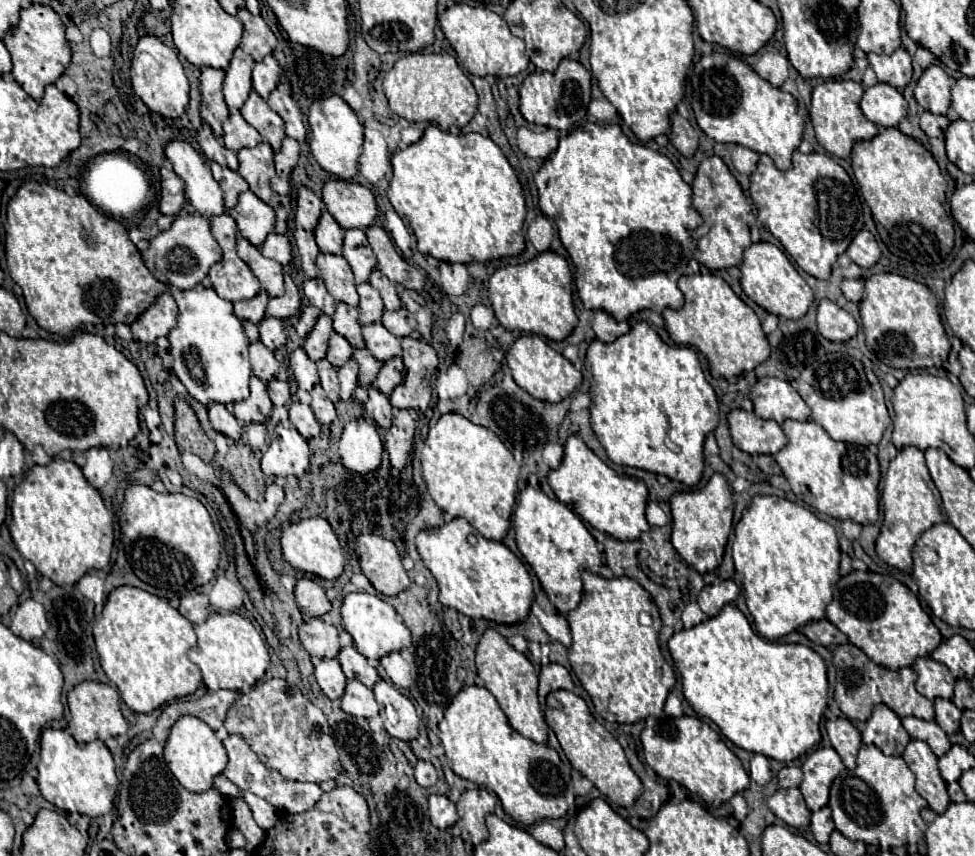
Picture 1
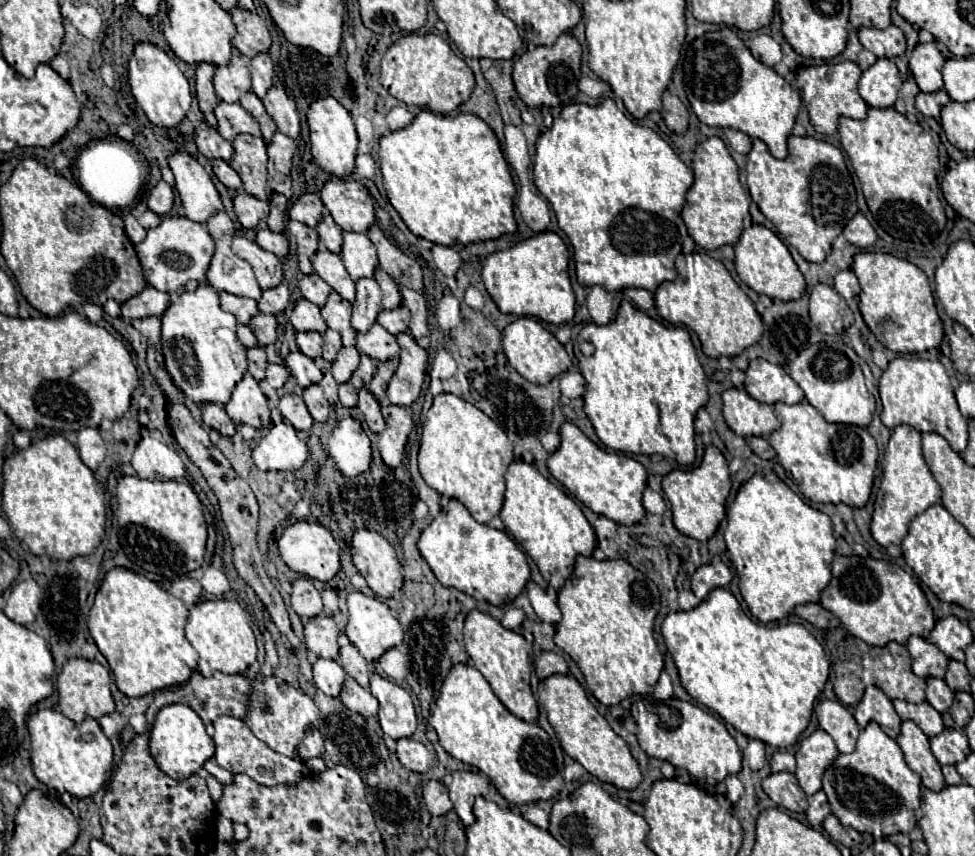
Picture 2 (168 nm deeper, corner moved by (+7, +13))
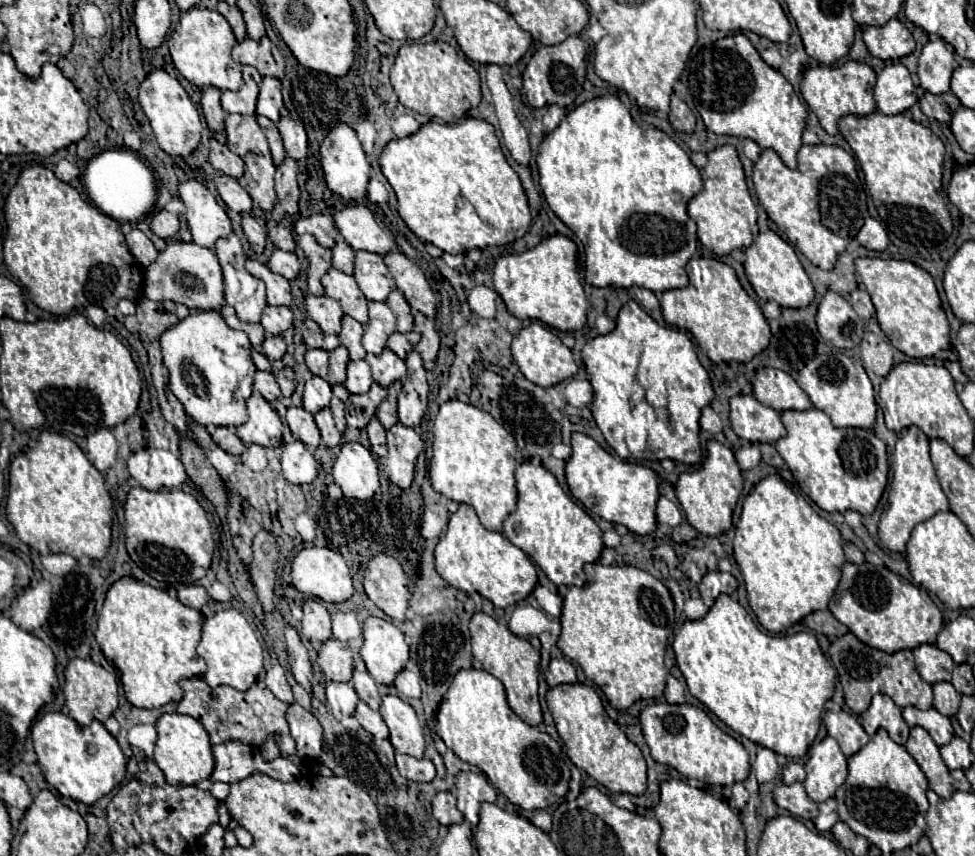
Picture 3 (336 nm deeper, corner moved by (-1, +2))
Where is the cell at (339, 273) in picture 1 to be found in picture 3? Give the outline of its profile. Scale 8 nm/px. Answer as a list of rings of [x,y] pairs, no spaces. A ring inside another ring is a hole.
[[[328,269],[322,277],[322,285],[326,289],[326,295],[336,299],[342,307],[342,311],[362,325],[368,321],[368,301],[364,299],[364,293],[356,287],[356,281],[352,275],[346,275],[336,269]]]

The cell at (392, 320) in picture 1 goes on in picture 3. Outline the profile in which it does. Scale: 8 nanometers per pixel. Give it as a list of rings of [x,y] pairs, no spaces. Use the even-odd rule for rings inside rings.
[[[394,331],[390,337],[388,337],[388,349],[392,349],[398,357],[406,357],[414,345],[420,341],[420,333],[416,331],[410,331],[410,333],[398,333]]]

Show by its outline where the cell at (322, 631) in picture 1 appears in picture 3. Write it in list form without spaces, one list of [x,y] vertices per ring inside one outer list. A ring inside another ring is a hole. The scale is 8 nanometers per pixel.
[[[336,637],[322,643],[316,663],[332,681],[350,681],[352,677],[352,651],[346,641]]]

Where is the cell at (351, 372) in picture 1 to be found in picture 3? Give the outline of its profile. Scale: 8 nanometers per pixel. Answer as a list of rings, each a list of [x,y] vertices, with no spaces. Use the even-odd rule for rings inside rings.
[[[350,361],[348,363],[348,375],[344,381],[344,387],[350,393],[366,393],[370,385],[374,383],[370,367],[366,361]]]

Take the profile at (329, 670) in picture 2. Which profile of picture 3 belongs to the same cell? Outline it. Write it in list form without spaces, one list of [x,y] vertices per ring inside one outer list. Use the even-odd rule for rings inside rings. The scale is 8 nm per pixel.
[[[330,681],[326,685],[326,699],[328,699],[328,707],[336,719],[352,715],[356,709],[356,703],[360,701],[354,687],[344,681]]]

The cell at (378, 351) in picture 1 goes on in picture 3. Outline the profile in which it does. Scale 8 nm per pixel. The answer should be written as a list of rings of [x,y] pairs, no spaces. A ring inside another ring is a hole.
[[[388,347],[380,355],[368,353],[366,361],[372,367],[374,381],[380,383],[382,387],[388,387],[390,383],[394,383],[398,379],[404,379],[404,375],[406,375],[406,363],[404,363],[404,359],[400,359]]]

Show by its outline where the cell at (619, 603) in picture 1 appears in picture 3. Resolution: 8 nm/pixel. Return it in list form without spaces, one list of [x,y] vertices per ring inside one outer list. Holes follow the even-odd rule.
[[[590,563],[584,567],[584,573],[586,585],[568,587],[568,593],[564,597],[560,617],[562,633],[558,647],[568,659],[578,661],[578,665],[584,669],[584,675],[602,689],[616,711],[624,711],[640,699],[660,699],[664,695],[668,677],[668,669],[664,665],[666,641],[674,629],[674,601],[668,589],[662,581],[632,565],[604,567],[600,563]]]

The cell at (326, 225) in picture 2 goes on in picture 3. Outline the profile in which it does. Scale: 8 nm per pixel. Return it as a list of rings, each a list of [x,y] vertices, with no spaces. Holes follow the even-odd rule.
[[[338,237],[332,247],[332,267],[350,275],[354,271],[354,255],[356,251],[342,237]]]

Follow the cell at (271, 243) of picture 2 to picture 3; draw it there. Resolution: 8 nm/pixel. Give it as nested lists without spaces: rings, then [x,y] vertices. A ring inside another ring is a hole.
[[[274,249],[268,261],[268,267],[272,271],[276,271],[278,275],[284,275],[286,279],[294,279],[300,271],[300,261],[294,253],[290,251],[282,251],[282,249]]]

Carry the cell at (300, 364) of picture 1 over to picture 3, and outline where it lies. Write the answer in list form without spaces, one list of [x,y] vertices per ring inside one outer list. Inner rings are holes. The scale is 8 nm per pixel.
[[[312,375],[306,381],[306,389],[304,389],[304,409],[314,413],[324,409],[330,403],[332,391],[330,391],[330,383],[318,375]]]

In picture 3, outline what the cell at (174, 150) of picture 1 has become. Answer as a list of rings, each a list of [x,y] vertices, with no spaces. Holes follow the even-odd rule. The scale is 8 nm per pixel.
[[[188,179],[180,183],[178,195],[186,205],[186,219],[194,243],[212,249],[216,239],[232,233],[230,217],[202,181]]]

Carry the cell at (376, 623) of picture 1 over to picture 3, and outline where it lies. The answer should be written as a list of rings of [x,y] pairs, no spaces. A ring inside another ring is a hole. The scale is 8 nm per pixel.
[[[366,619],[364,645],[360,649],[360,655],[376,683],[390,685],[396,673],[406,665],[408,651],[410,647],[404,641],[402,631],[390,619]]]

